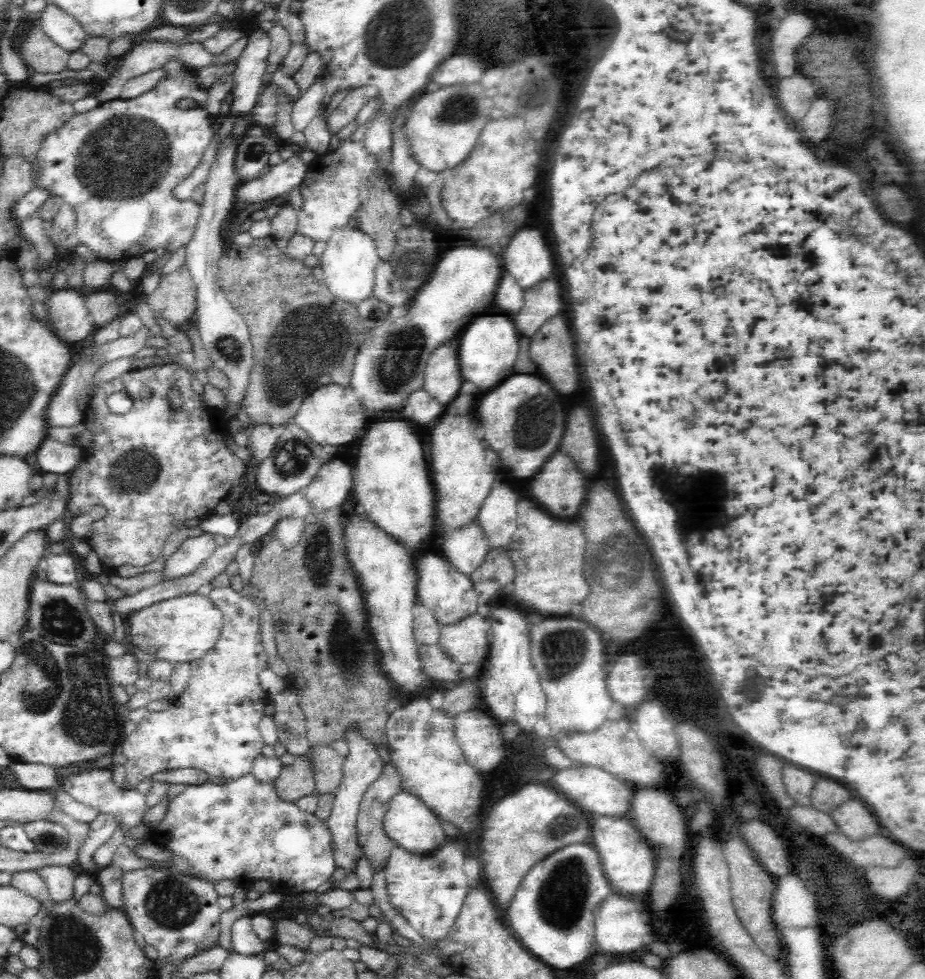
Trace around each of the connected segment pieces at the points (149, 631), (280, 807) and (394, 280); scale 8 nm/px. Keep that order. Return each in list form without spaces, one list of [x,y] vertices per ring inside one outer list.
[[[191,593],[153,603],[147,608],[130,614],[129,647],[140,648],[156,659],[164,659],[175,664],[191,663],[203,658],[216,644],[223,627],[223,616],[214,602],[198,593]]]
[[[250,773],[240,778],[232,779],[232,782],[224,784],[204,783],[200,785],[186,785],[183,791],[175,794],[171,799],[169,800],[168,810],[166,810],[164,818],[156,824],[154,830],[149,829],[150,840],[155,841],[164,850],[168,850],[170,852],[170,858],[154,862],[152,866],[149,866],[150,868],[155,868],[156,870],[162,869],[166,872],[177,872],[178,874],[196,874],[196,876],[208,880],[207,882],[210,884],[218,884],[222,880],[232,880],[236,884],[248,886],[249,883],[256,879],[266,879],[271,882],[272,891],[279,894],[294,894],[304,892],[305,890],[316,890],[316,888],[333,876],[335,860],[330,846],[332,838],[325,821],[316,817],[315,814],[300,811],[295,803],[280,801],[280,798],[275,793],[272,782],[260,782]]]
[[[379,258],[377,260],[374,274],[373,293],[376,298],[390,303],[391,307],[404,306],[406,302],[409,302],[401,280],[396,277],[388,259]]]

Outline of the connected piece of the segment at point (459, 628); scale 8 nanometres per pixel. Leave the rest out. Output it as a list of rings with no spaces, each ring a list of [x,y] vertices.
[[[477,612],[462,618],[461,621],[451,625],[440,625],[439,644],[450,661],[457,667],[464,664],[476,663],[483,665],[490,652],[489,620]]]

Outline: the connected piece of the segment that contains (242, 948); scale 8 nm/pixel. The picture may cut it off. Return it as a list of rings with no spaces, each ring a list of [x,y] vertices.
[[[250,915],[237,918],[233,922],[231,939],[233,952],[246,956],[263,954],[270,947],[269,941],[260,939],[254,932]]]

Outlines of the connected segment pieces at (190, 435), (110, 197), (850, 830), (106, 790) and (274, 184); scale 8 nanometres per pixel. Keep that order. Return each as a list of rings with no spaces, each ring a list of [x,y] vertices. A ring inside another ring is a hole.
[[[167,363],[162,365],[154,365],[150,367],[144,367],[143,369],[131,369],[128,372],[123,372],[120,376],[112,378],[108,382],[105,382],[101,387],[95,390],[95,393],[87,398],[83,403],[84,415],[82,423],[90,431],[91,443],[89,447],[82,448],[81,461],[71,470],[70,482],[69,482],[69,493],[67,496],[67,505],[65,506],[66,517],[68,519],[78,517],[80,514],[84,514],[92,509],[94,506],[100,505],[106,507],[108,512],[106,517],[100,518],[100,520],[95,521],[91,524],[89,532],[82,538],[84,539],[93,552],[99,557],[102,562],[104,572],[109,572],[111,569],[120,568],[120,566],[133,566],[133,567],[144,567],[155,561],[163,552],[163,547],[165,546],[166,538],[172,534],[177,529],[177,523],[185,523],[192,519],[204,519],[210,514],[212,510],[225,500],[228,490],[232,488],[233,485],[238,484],[241,477],[245,473],[245,466],[242,460],[238,458],[224,443],[222,434],[223,430],[220,429],[220,423],[216,422],[208,411],[208,407],[204,407],[204,399],[200,397],[192,389],[192,384],[190,383],[190,374],[176,363]],[[170,385],[182,385],[183,395],[184,395],[184,410],[181,412],[173,412],[169,410],[169,404],[166,402],[165,394],[167,388]],[[115,392],[127,392],[133,401],[133,406],[129,411],[123,414],[112,413],[108,409],[106,404],[106,399]]]
[[[177,56],[162,70],[164,76],[152,90],[129,99],[113,98],[92,110],[72,114],[62,126],[48,131],[35,150],[34,189],[48,190],[50,197],[60,197],[74,209],[75,235],[98,259],[130,259],[159,247],[172,252],[185,245],[194,232],[199,203],[176,199],[173,191],[191,175],[212,139],[214,121],[204,111],[209,93],[199,80],[198,70]]]
[[[854,798],[841,802],[828,814],[836,823],[839,833],[846,834],[852,840],[863,839],[878,832],[878,824],[874,822],[874,816],[866,810],[862,802]]]
[[[89,768],[80,770],[76,774],[68,774],[60,778],[61,788],[68,792],[76,802],[88,805],[99,813],[114,814],[118,822],[125,827],[131,827],[142,823],[143,816],[149,809],[146,807],[145,796],[137,789],[122,790],[112,781],[112,770],[106,768]]]
[[[300,151],[294,152],[290,158],[280,159],[278,164],[271,166],[268,174],[251,181],[241,181],[235,202],[241,206],[287,195],[292,187],[302,185],[307,170],[308,165],[302,162]]]

